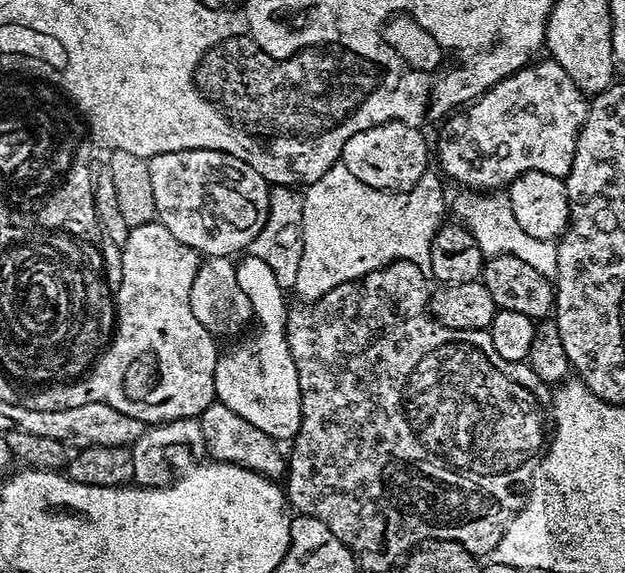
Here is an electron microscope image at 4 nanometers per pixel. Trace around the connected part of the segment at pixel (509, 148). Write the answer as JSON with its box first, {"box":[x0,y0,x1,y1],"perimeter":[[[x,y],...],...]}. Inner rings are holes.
{"box":[435,61,587,189],"perimeter":[[[548,61],[549,63],[530,62],[529,66],[521,67],[515,73],[511,73],[503,81],[496,83],[490,91],[486,91],[480,99],[468,104],[464,109],[458,110],[456,113],[448,116],[444,120],[445,128],[441,131],[437,143],[435,139],[435,155],[441,159],[441,167],[453,179],[458,179],[461,183],[470,183],[473,189],[489,189],[492,183],[501,183],[504,179],[513,179],[516,175],[521,175],[524,171],[531,173],[545,172],[551,175],[564,177],[572,169],[572,161],[575,157],[575,149],[577,148],[577,138],[581,132],[582,125],[585,124],[585,112],[587,110],[587,99],[579,88],[575,85],[575,81],[571,81],[571,77],[567,73],[567,69],[563,69],[563,65],[559,65],[556,61]]]}

